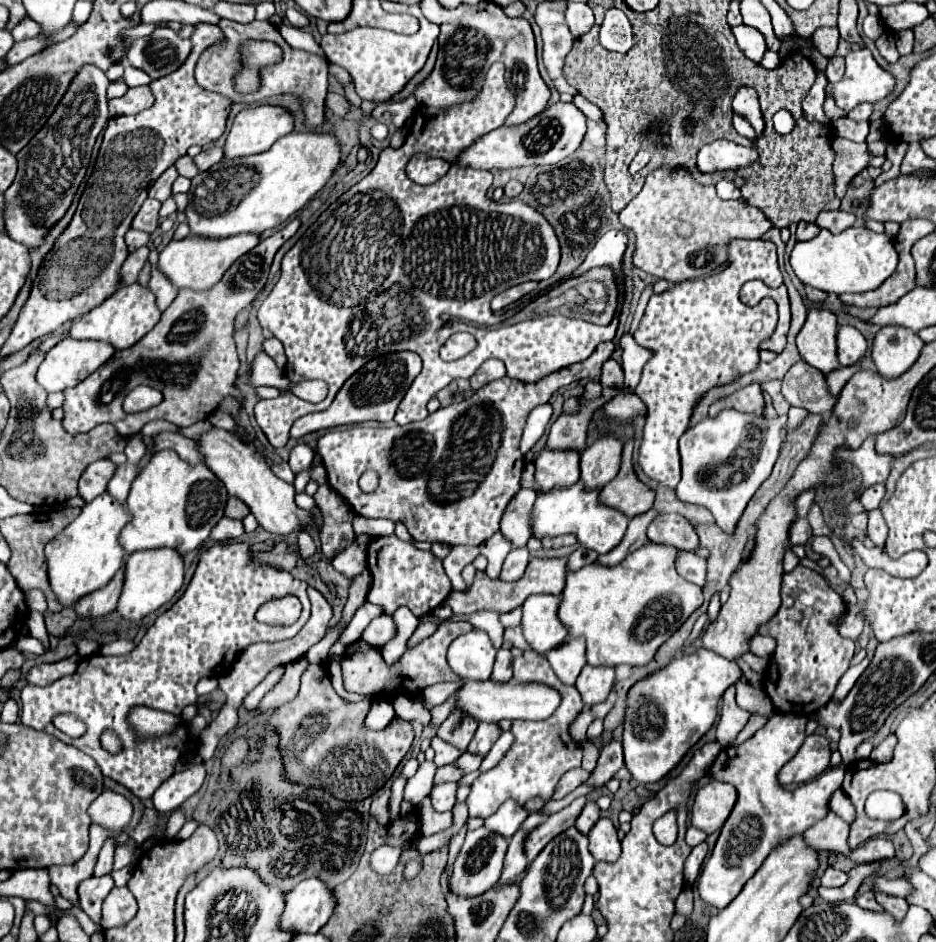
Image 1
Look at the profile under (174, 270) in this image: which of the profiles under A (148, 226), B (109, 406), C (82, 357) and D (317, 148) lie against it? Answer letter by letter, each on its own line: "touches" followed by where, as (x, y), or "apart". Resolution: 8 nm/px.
A: apart
B: touches (223, 273)
C: apart
D: touches (224, 236)

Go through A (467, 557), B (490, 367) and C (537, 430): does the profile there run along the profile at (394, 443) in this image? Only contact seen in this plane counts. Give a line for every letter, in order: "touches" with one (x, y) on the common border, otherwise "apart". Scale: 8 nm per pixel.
A: touches (465, 544)
B: touches (489, 383)
C: touches (524, 426)

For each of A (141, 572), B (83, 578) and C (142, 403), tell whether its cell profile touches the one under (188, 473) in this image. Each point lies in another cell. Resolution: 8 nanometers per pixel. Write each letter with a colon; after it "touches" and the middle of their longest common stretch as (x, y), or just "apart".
A: touches (157, 548)
B: touches (123, 527)
C: apart

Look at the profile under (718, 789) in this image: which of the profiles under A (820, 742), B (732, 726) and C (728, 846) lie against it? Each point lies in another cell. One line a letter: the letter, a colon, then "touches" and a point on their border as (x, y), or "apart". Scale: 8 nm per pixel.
A: apart
B: apart
C: touches (725, 782)

